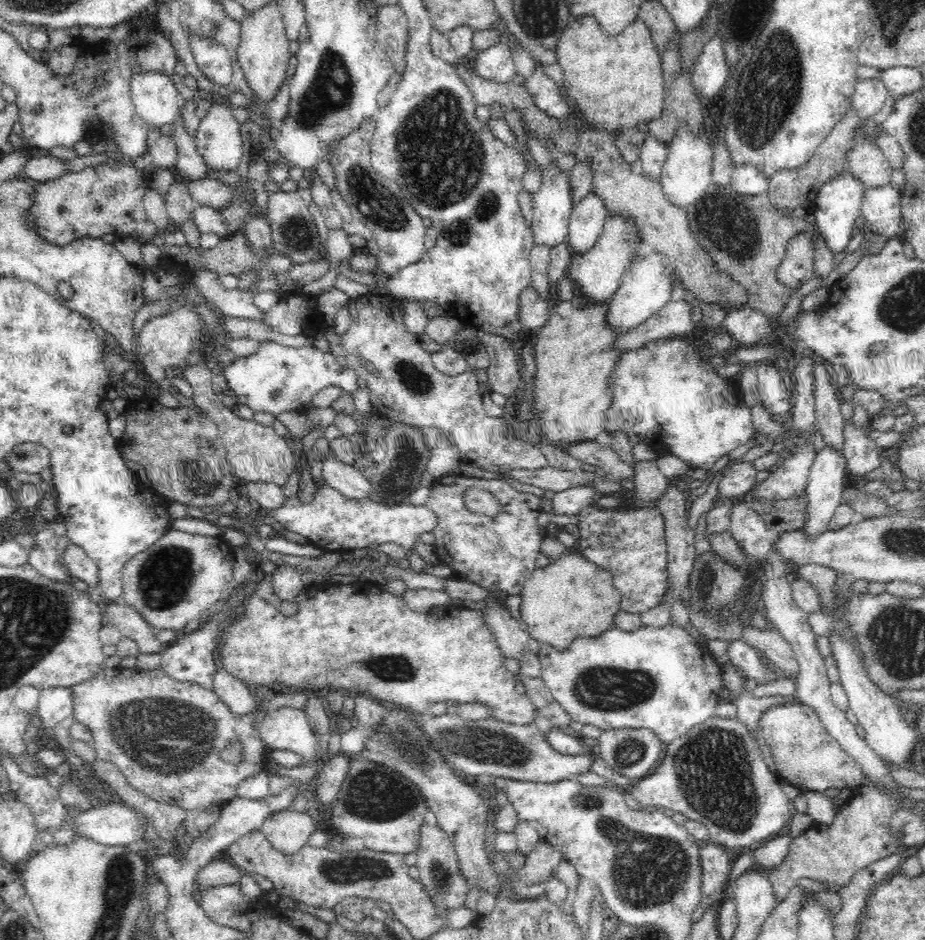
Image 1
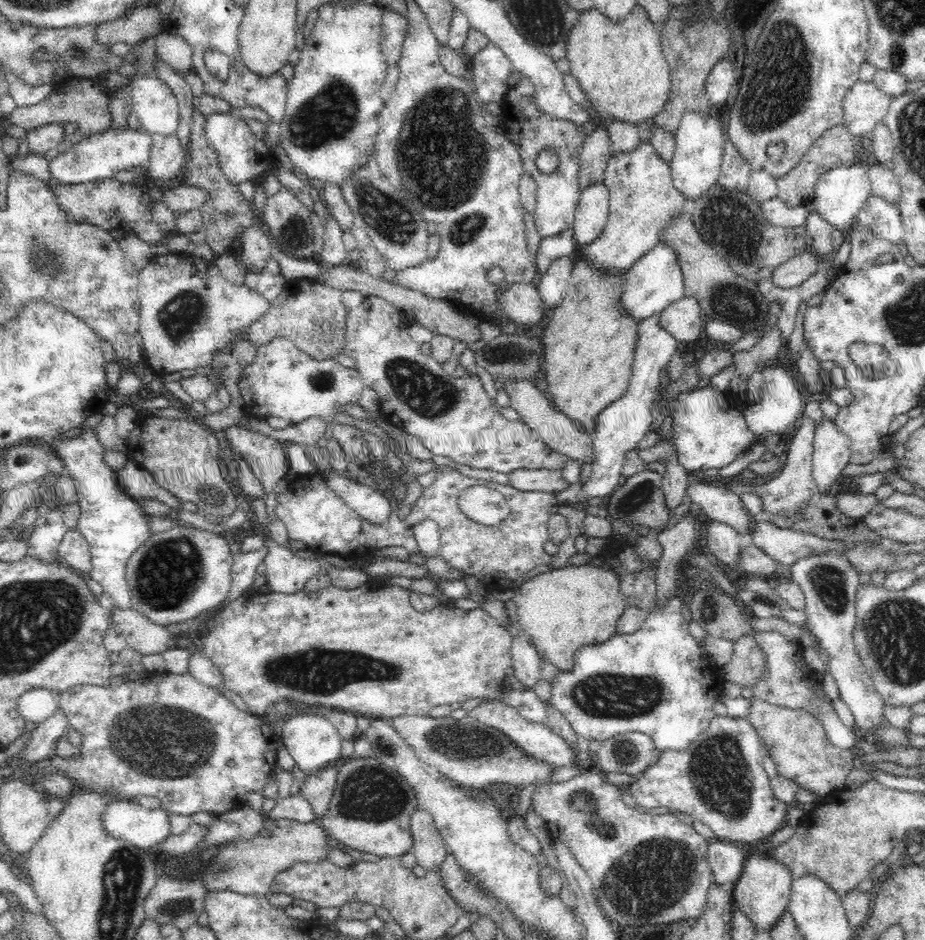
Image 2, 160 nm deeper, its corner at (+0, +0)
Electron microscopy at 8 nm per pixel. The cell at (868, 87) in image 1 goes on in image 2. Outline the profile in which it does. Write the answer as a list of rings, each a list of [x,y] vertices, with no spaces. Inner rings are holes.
[[[858,81],[844,97],[843,124],[858,140],[870,137],[874,127],[886,116],[891,100],[873,82]]]

